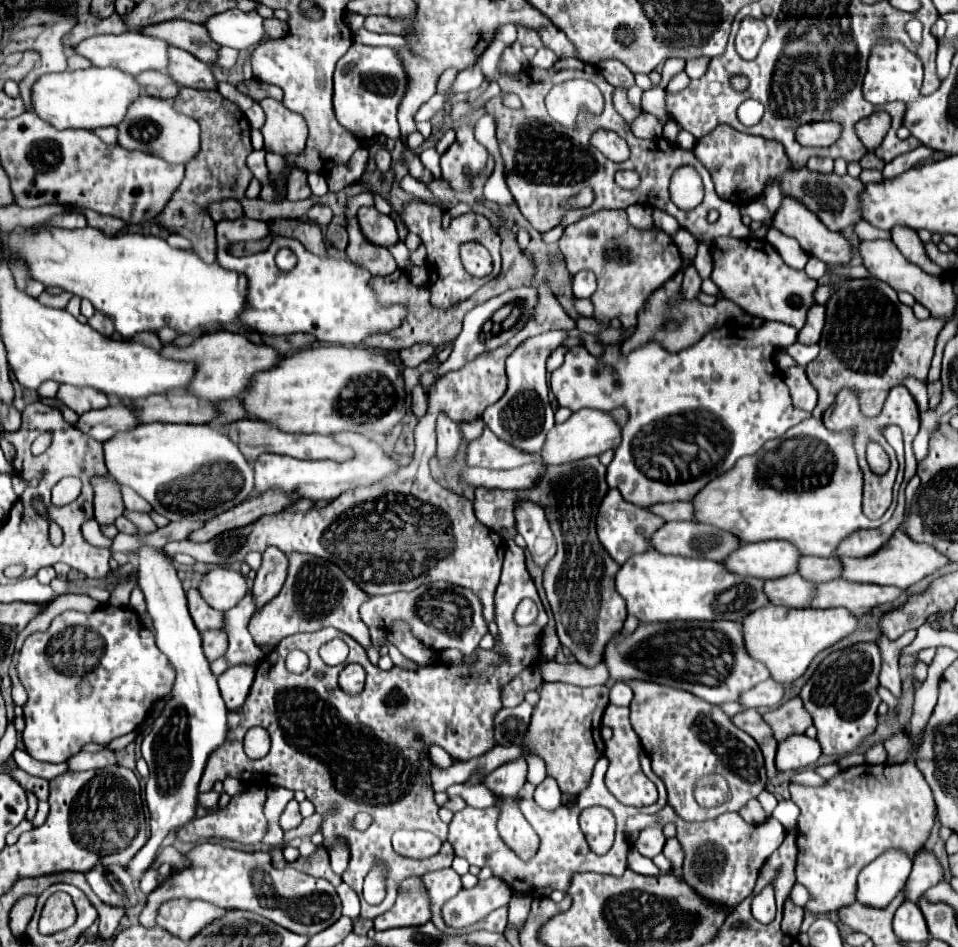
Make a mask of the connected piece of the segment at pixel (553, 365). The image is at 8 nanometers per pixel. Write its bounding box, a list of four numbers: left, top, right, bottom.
[547,346,569,372]

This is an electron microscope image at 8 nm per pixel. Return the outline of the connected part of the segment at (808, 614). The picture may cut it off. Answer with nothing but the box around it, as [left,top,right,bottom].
[743,604,859,684]

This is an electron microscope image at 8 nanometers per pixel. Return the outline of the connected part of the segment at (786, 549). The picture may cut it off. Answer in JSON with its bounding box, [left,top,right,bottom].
[723,540,801,580]

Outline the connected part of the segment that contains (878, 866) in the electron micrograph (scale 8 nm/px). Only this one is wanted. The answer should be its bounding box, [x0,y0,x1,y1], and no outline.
[859,848,913,908]

